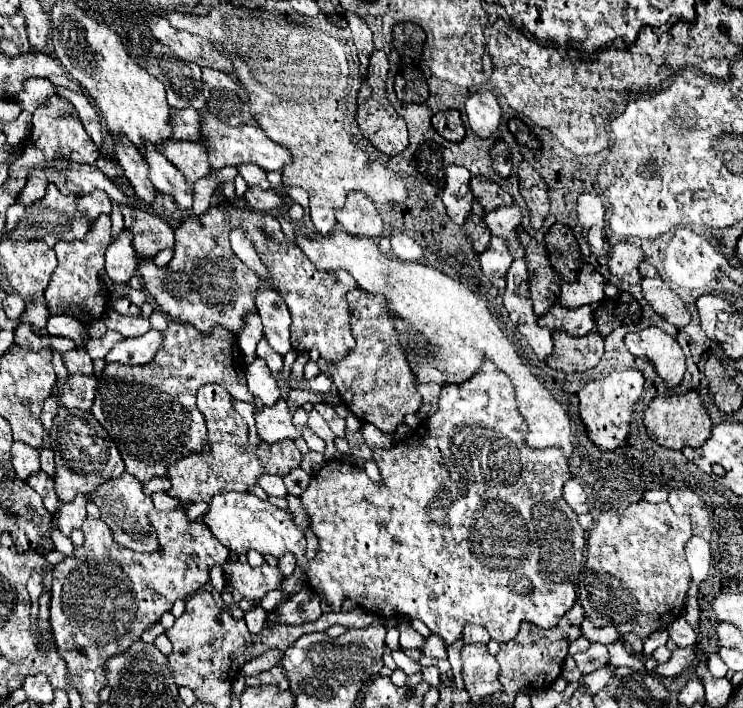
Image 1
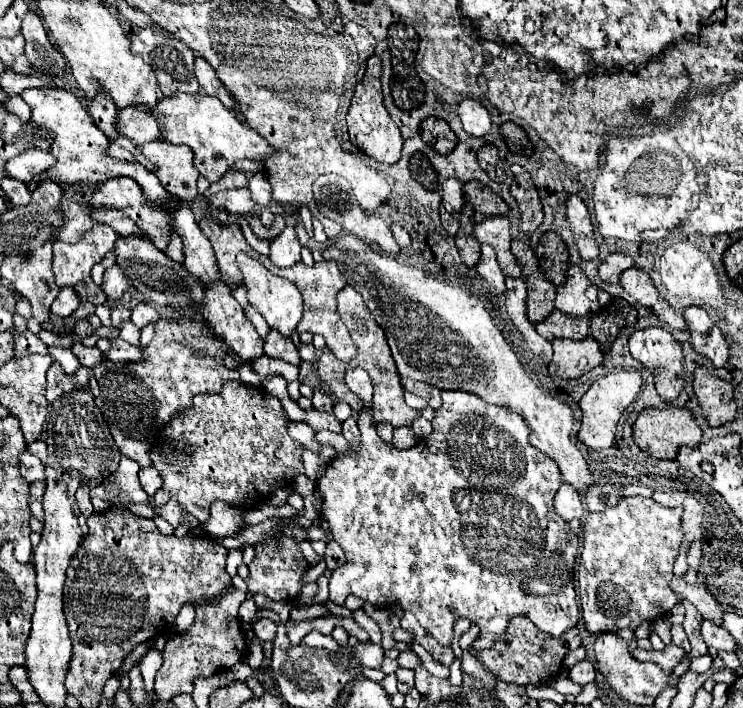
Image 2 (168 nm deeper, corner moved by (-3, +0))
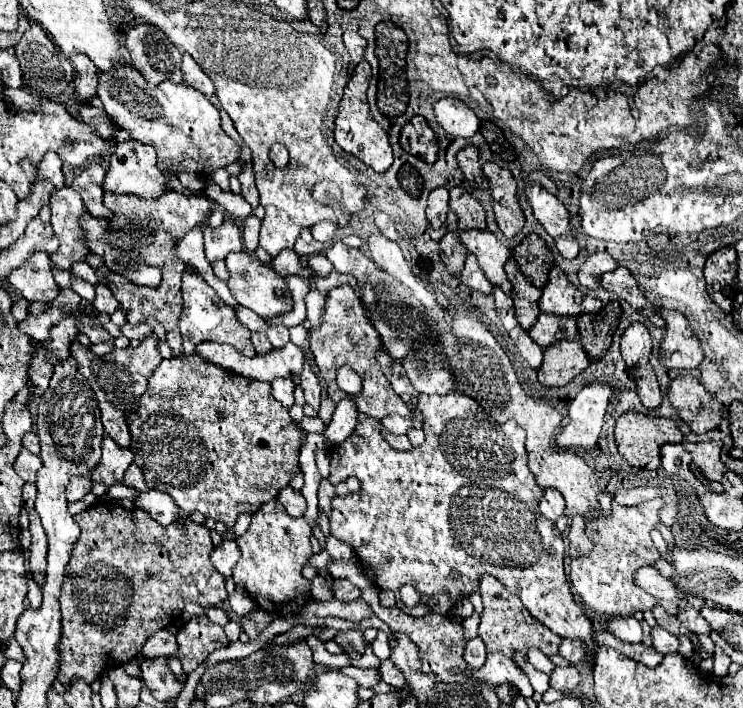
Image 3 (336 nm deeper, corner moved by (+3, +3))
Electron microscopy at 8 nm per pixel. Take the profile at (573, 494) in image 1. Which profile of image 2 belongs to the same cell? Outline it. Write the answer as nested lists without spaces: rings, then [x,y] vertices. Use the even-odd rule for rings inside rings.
[[[566,483],[558,489],[558,493],[554,497],[554,509],[556,509],[556,513],[564,521],[580,519],[584,515],[584,507],[582,507],[580,493],[574,487],[568,487]]]

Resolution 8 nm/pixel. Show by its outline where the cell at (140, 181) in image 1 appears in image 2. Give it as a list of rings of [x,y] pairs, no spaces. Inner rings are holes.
[[[100,89],[92,99],[86,99],[86,107],[88,113],[92,115],[96,127],[100,127],[100,131],[104,131],[104,135],[108,139],[116,139],[116,105],[112,101],[112,97]]]

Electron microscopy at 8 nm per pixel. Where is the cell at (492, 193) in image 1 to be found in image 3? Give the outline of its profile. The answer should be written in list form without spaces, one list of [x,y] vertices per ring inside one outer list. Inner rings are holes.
[[[460,186],[450,188],[450,210],[456,212],[460,230],[486,228],[486,214],[480,200]]]

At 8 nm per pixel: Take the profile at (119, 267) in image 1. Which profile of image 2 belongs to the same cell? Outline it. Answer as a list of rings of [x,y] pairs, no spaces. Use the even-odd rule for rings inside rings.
[[[114,265],[114,267],[106,269],[104,281],[102,281],[102,291],[106,293],[106,297],[108,297],[110,301],[118,303],[126,289],[128,289],[128,283],[126,283],[126,277],[124,277],[124,273],[120,271],[120,267]]]

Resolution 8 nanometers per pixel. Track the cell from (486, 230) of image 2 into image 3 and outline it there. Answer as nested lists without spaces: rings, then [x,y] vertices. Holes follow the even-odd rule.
[[[466,230],[460,234],[460,238],[468,252],[478,258],[482,270],[486,272],[486,278],[494,286],[510,294],[512,284],[508,282],[508,276],[504,272],[504,264],[510,258],[510,250],[490,230]]]

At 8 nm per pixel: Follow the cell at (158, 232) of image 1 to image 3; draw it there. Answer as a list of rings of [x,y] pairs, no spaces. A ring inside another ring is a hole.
[[[92,162],[72,182],[72,188],[82,196],[88,212],[94,218],[110,218],[110,210],[102,202],[104,200],[104,190],[100,188],[102,180],[104,180],[104,174],[106,174],[104,166]]]

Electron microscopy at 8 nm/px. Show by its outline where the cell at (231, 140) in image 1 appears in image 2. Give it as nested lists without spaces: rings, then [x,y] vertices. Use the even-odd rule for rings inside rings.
[[[178,91],[172,97],[160,99],[150,111],[156,115],[162,139],[172,145],[188,145],[194,151],[196,169],[210,183],[222,179],[228,167],[240,159],[262,161],[268,153],[272,153],[272,147],[266,143],[266,139],[244,125],[238,117],[234,117],[230,109],[224,109],[216,97],[204,93],[188,95]]]

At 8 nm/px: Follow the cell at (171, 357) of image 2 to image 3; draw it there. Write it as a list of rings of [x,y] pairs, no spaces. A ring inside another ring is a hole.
[[[148,334],[140,342],[140,346],[136,346],[136,348],[128,346],[124,350],[114,348],[112,352],[108,352],[104,356],[96,356],[94,352],[90,352],[82,344],[78,344],[76,338],[74,338],[72,340],[72,358],[76,360],[78,370],[88,380],[90,388],[96,394],[96,400],[98,400],[100,412],[102,412],[104,432],[114,442],[118,442],[124,448],[128,448],[130,446],[130,428],[128,428],[130,414],[138,408],[138,400],[146,392],[146,388],[148,388],[150,374],[162,362],[162,354],[158,352],[158,336],[156,334]]]

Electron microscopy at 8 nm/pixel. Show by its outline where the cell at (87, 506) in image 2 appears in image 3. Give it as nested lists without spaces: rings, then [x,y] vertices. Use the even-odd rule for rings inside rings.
[[[74,476],[66,486],[66,498],[69,503],[82,500],[92,490],[92,480],[88,476]]]

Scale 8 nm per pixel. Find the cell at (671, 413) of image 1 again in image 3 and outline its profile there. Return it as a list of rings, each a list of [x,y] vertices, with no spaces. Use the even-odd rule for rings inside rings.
[[[624,412],[618,420],[616,420],[616,430],[614,430],[614,438],[618,444],[620,454],[628,460],[630,466],[644,466],[644,468],[658,468],[660,464],[660,448],[666,442],[678,444],[684,440],[678,424],[670,418],[654,418],[654,416],[646,416],[642,412]]]

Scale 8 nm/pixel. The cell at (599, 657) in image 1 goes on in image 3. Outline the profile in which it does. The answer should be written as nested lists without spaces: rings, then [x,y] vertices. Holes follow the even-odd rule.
[[[566,666],[566,668],[554,668],[554,672],[550,674],[550,684],[556,690],[562,692],[570,692],[578,686],[580,682],[580,670],[576,666]]]

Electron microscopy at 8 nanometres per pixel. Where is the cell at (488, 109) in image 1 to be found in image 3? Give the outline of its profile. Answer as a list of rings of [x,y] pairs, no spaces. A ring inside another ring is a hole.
[[[442,98],[434,104],[438,124],[452,136],[470,138],[480,128],[480,118],[458,98]]]

